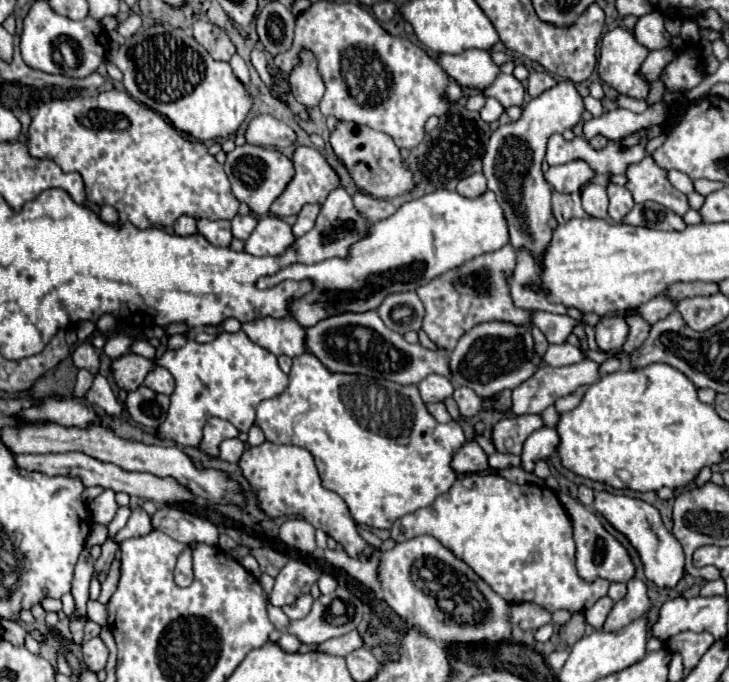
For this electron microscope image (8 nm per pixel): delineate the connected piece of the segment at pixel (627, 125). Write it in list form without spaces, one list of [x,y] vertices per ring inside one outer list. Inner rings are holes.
[[[622,108],[612,110],[600,118],[592,118],[590,122],[584,122],[584,138],[590,140],[596,134],[602,134],[606,138],[620,138],[624,134],[636,132],[638,128],[644,126],[654,126],[654,124],[664,124],[668,118],[668,112],[658,112],[658,110],[650,110],[644,114],[634,114],[634,112],[626,112]]]

